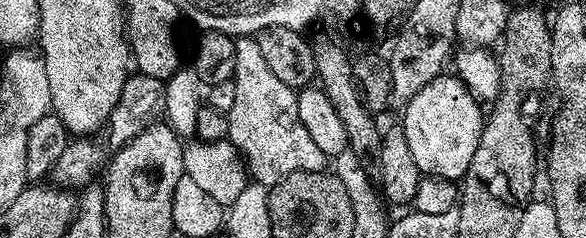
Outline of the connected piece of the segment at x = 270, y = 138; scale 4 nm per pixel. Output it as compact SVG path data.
M255 37L236 39L234 57L234 109L226 112L228 134L226 139L233 144L247 164L247 172L255 182L271 188L282 177L299 171L325 170L326 156L322 149L306 133L306 125L298 117L297 92L282 85L262 57Z

